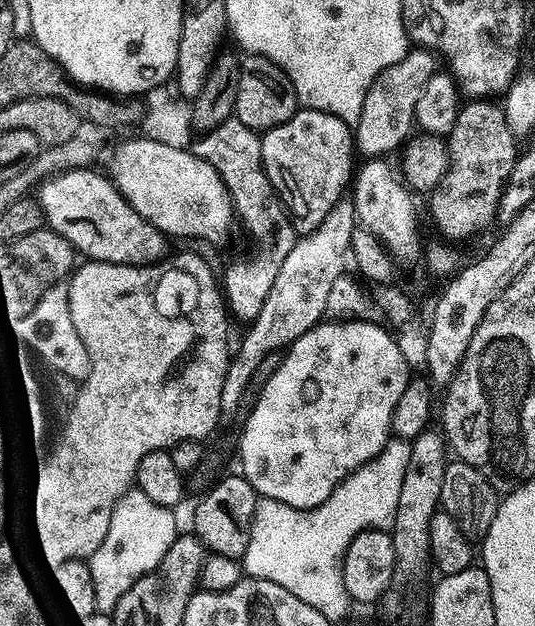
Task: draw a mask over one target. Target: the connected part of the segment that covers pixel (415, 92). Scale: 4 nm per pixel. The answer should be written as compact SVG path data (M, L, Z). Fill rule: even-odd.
M411 48L396 64L386 69L366 93L364 108L356 123L356 146L366 158L390 156L405 143L415 127L414 109L424 84L439 69L439 59L429 48Z

